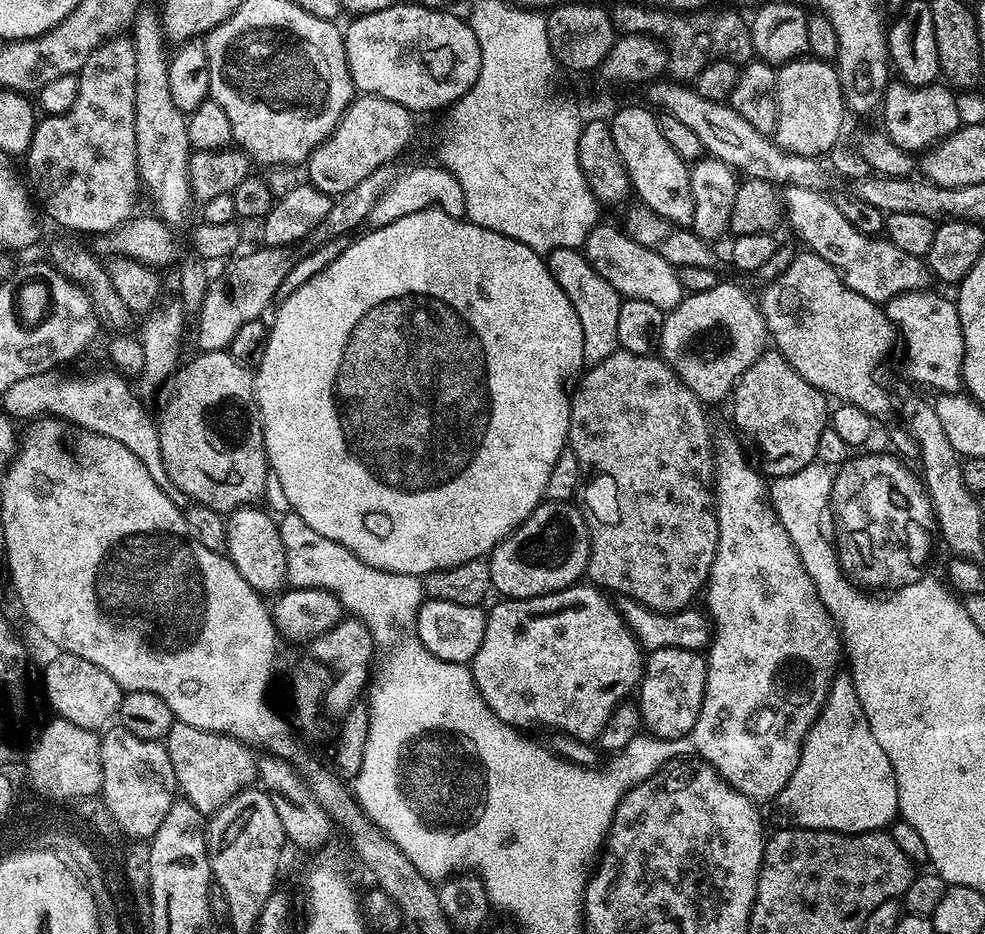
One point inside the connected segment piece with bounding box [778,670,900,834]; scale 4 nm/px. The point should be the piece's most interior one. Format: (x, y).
(844, 783)

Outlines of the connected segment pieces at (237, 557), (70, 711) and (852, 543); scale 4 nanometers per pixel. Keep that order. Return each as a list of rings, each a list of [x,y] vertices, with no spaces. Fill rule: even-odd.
[[[245,506],[235,508],[227,513],[228,522],[228,551],[226,553],[232,565],[250,582],[255,592],[261,594],[275,593],[286,584],[286,550],[282,550],[280,525],[263,507]]]
[[[69,652],[56,654],[56,657],[44,668],[44,696],[48,699],[49,706],[53,708],[52,712],[57,717],[68,719],[76,726],[100,730],[111,725],[114,717],[119,713],[121,695],[122,690],[118,686],[118,682],[114,682],[114,678],[110,678],[110,674],[106,674],[106,670],[94,666],[94,662],[86,662],[86,658],[78,658]]]
[[[872,452],[869,456],[853,455],[835,469],[832,477],[830,512],[831,515],[836,515],[834,547],[840,558],[840,569],[849,580],[864,590],[895,590],[923,580],[926,575],[924,567],[932,552],[934,517],[928,489],[924,487],[923,479],[908,469],[911,467],[905,461],[895,455],[887,455],[883,456],[880,452]]]

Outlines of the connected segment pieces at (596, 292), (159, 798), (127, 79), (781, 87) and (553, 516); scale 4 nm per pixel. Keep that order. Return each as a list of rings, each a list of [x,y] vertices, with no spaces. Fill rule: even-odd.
[[[555,248],[547,253],[546,263],[554,282],[562,286],[562,294],[570,298],[570,306],[574,306],[574,314],[578,314],[578,322],[582,322],[582,350],[584,359],[589,365],[602,362],[602,358],[610,358],[620,348],[618,342],[618,310],[621,295],[590,266],[580,248]]]
[[[112,726],[103,733],[100,748],[104,774],[102,804],[109,808],[109,814],[114,816],[118,826],[129,838],[152,837],[158,830],[158,826],[162,826],[170,806],[178,798],[176,775],[174,774],[174,766],[170,762],[167,747],[161,741],[143,740],[130,734],[122,727]]]
[[[110,39],[86,58],[78,73],[76,97],[65,114],[45,115],[37,123],[26,153],[27,160],[26,180],[35,199],[40,199],[45,214],[54,223],[72,231],[69,233],[111,234],[133,219],[137,211],[136,195],[141,194],[142,183],[135,154],[134,46],[131,39]]]
[[[801,58],[779,65],[776,68],[776,97],[778,126],[774,139],[780,148],[818,158],[827,155],[839,143],[846,105],[839,71],[829,61]]]
[[[541,502],[525,520],[518,525],[514,531],[509,534],[505,540],[501,540],[490,553],[490,559],[487,561],[490,570],[490,578],[492,579],[492,587],[501,597],[509,600],[525,600],[526,598],[534,598],[535,596],[545,596],[551,592],[561,592],[564,588],[570,588],[577,583],[588,571],[588,555],[592,549],[592,540],[588,536],[588,523],[584,521],[583,511],[575,503],[572,502]]]

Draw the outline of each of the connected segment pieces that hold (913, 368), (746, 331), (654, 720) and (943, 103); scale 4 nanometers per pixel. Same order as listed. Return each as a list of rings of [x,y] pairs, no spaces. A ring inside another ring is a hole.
[[[928,291],[903,292],[888,301],[886,311],[902,344],[904,340],[907,379],[921,389],[933,388],[936,394],[959,393],[964,382],[964,339],[956,301]]]
[[[722,282],[714,290],[702,290],[685,295],[680,305],[671,309],[664,317],[659,355],[672,373],[705,405],[711,406],[719,400],[727,401],[733,395],[742,374],[758,362],[758,358],[769,347],[768,323],[764,320],[757,297],[751,296],[736,284]]]
[[[663,648],[647,653],[644,677],[638,689],[638,707],[643,727],[659,740],[684,740],[691,737],[694,722],[702,710],[706,694],[708,661],[700,652],[685,648]]]
[[[903,82],[889,83],[882,101],[883,131],[887,133],[888,139],[906,153],[920,154],[931,149],[947,140],[957,128],[961,127],[960,108],[952,95],[953,89],[940,82],[923,86]]]

